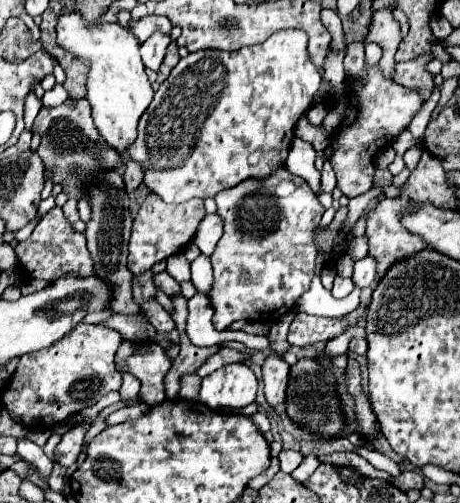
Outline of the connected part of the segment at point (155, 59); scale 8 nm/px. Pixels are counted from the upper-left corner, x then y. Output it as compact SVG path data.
M152 35L146 43L142 43L140 53L142 53L142 63L150 71L158 71L162 65L162 59L166 55L166 47L170 43L170 35Z

